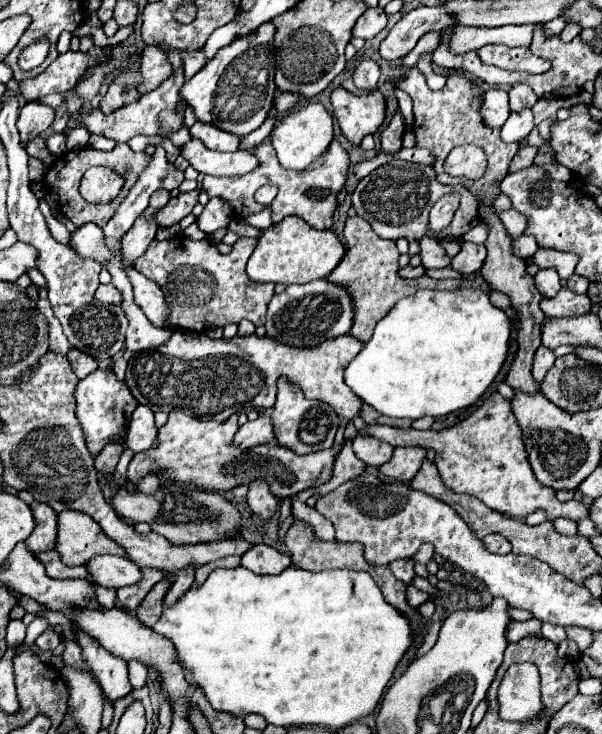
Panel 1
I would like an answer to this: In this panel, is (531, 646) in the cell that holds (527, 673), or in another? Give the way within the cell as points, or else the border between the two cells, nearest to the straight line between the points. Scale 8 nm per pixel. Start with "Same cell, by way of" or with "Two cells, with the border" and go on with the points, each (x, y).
Two cells, with the border (495, 693), (509, 666), (514, 663), (532, 662), (537, 665), (540, 672), (542, 701), (544, 707), (548, 709)

